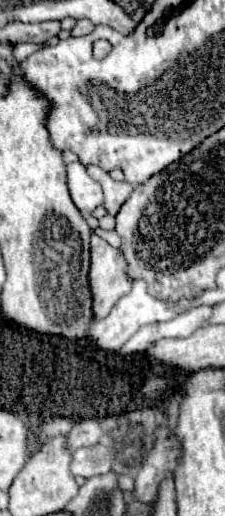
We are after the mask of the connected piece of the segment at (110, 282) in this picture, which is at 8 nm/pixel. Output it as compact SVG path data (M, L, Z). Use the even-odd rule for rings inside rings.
M92 233L90 243L88 283L92 293L92 321L104 319L116 301L128 295L132 287L132 281L124 271L124 257L96 233Z

